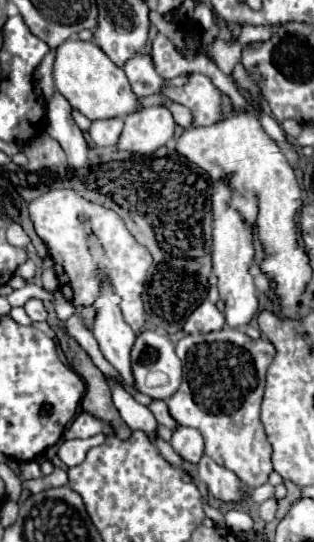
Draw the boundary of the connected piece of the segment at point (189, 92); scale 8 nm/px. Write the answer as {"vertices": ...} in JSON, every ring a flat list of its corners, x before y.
{"vertices":[[189,73,189,81,181,87,163,85,159,97,185,105,193,113,189,127,207,127,225,119,225,95,203,73]]}

